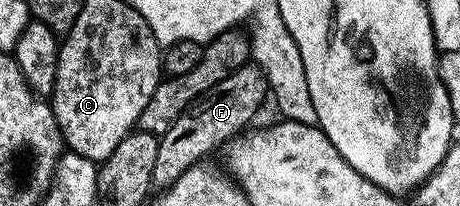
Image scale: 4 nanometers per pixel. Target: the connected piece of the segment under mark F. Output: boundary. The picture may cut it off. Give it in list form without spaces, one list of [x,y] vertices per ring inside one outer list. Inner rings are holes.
[[[246,65],[235,69],[231,77],[223,77],[219,85],[207,89],[189,108],[167,129],[167,133],[157,140],[159,153],[155,157],[153,187],[164,189],[170,187],[187,169],[198,166],[213,150],[224,148],[250,126],[257,115],[261,102],[267,99],[265,74],[256,65]]]

